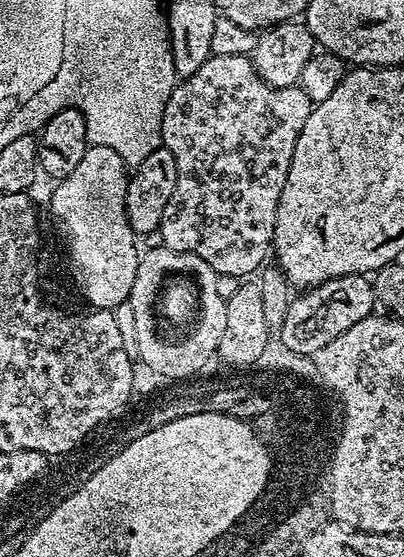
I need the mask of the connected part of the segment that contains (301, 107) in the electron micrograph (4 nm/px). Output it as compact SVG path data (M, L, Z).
M211 54L194 76L178 82L163 109L161 118L161 141L171 153L171 157L175 157L177 180L175 181L175 193L171 193L171 201L167 201L167 209L163 209L163 221L159 228L160 242L173 251L182 251L191 253L195 257L203 257L203 261L207 261L207 265L211 265L211 269L216 271L218 276L252 276L249 274L253 270L254 274L268 260L265 258L270 258L273 234L275 233L275 217L279 209L279 197L283 193L283 185L287 181L287 169L291 169L291 157L295 157L295 141L299 141L299 133L303 133L303 124L306 123L307 117L311 117L314 106L314 103L309 100L309 95L299 85L277 88L268 84L263 77L257 75L256 65L248 55L217 56Z

